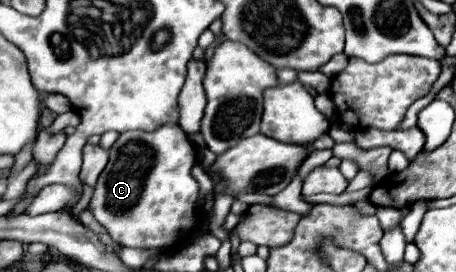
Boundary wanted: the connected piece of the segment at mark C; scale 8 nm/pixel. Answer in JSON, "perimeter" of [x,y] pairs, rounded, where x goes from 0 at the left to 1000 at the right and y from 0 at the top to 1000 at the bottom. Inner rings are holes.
{"perimeter":[[[360,456],[338,485],[263,493],[197,735],[206,801],[263,904],[382,912],[430,838],[434,669],[417,632],[425,588],[430,544],[390,456]]]}

